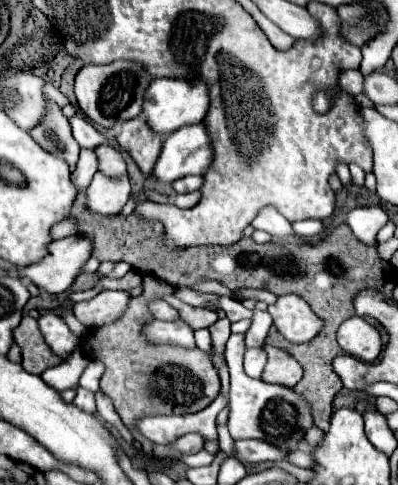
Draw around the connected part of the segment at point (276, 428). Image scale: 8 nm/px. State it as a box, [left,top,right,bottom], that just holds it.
[226,333,312,451]

